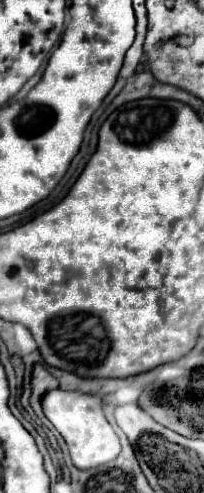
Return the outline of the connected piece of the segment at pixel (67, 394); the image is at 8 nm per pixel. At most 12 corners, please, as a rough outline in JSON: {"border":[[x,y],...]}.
{"border":[[53,389],[43,413],[77,469],[113,461],[121,443],[97,395]]}

